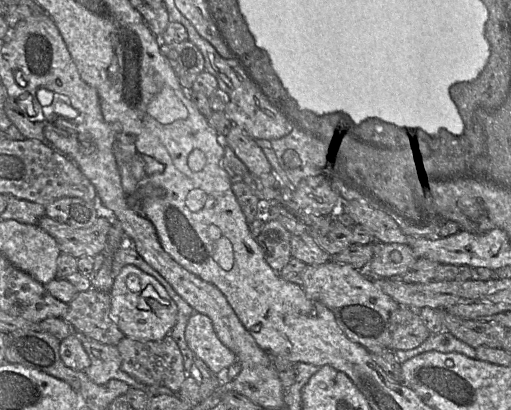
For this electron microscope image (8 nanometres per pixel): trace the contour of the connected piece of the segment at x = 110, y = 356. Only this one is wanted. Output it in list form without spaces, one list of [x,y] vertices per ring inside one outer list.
[[[77,332],[76,335],[90,358],[90,365],[84,373],[91,381],[104,385],[109,380],[117,379],[125,382],[130,388],[146,390],[147,385],[138,382],[121,368],[121,356],[117,345],[100,343]]]

